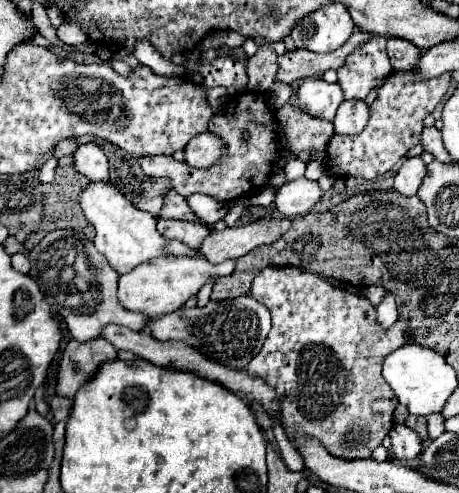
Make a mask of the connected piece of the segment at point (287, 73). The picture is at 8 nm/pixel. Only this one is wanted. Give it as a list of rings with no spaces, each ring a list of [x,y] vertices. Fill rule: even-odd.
[[[358,30],[336,52],[328,52],[328,54],[316,54],[316,52],[308,52],[308,50],[292,50],[292,52],[286,52],[286,54],[278,56],[280,68],[278,68],[276,80],[282,80],[286,84],[292,84],[292,82],[302,80],[302,78],[320,76],[328,68],[340,68],[344,64],[346,56],[352,50],[356,50],[360,44],[366,44],[368,40],[372,40],[372,34]]]

